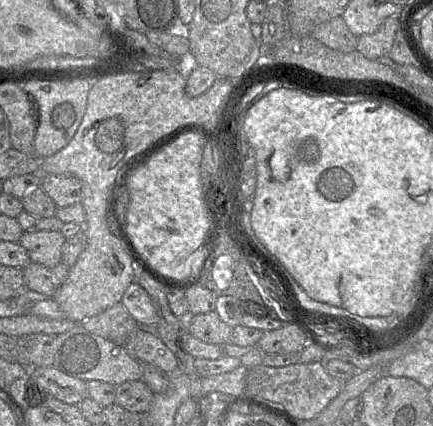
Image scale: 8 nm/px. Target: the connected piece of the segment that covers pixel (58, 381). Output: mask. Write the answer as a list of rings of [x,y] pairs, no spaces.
[[[54,367],[31,368],[30,376],[61,402],[79,405],[89,397],[87,383]]]

